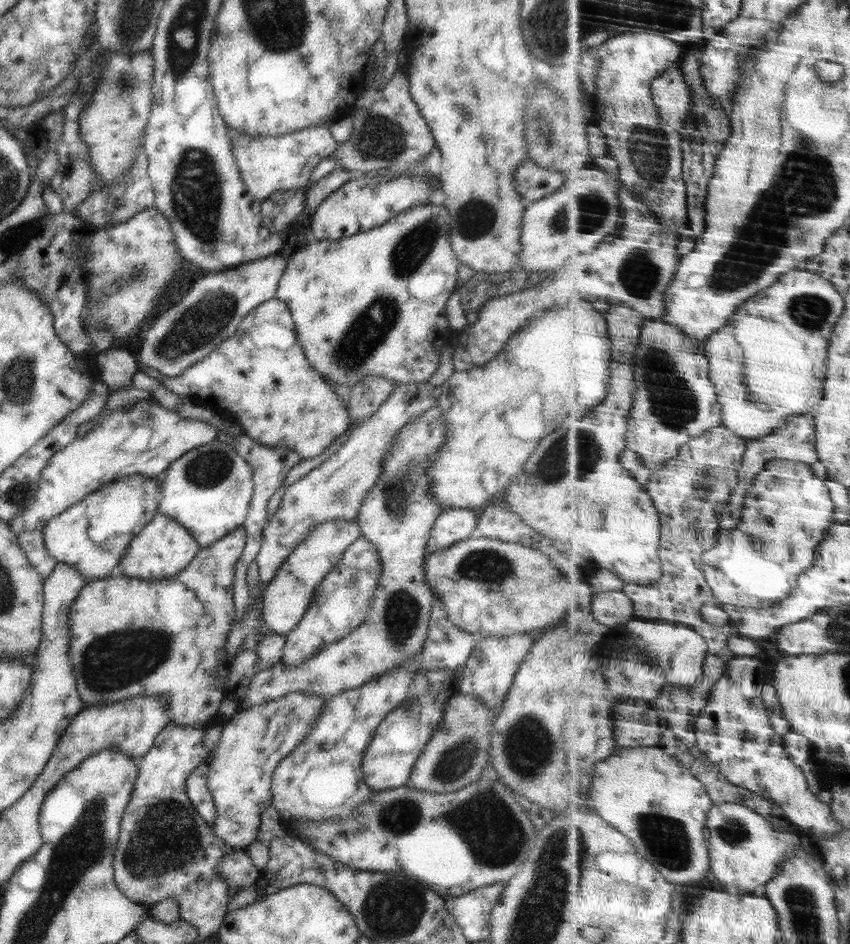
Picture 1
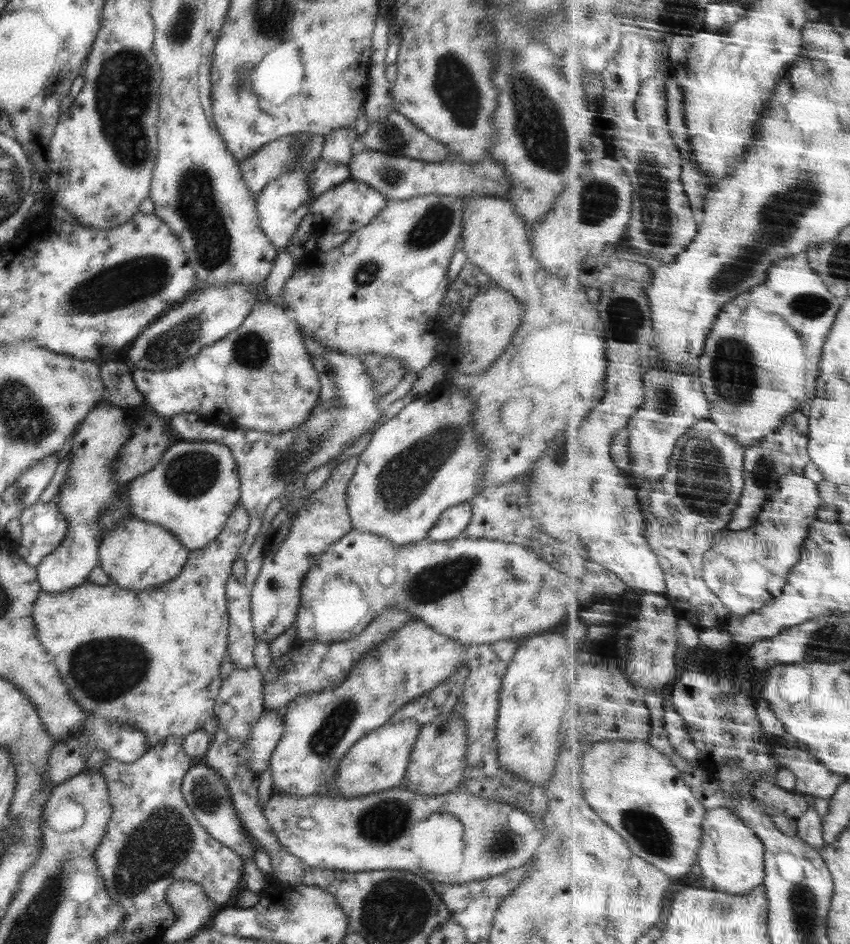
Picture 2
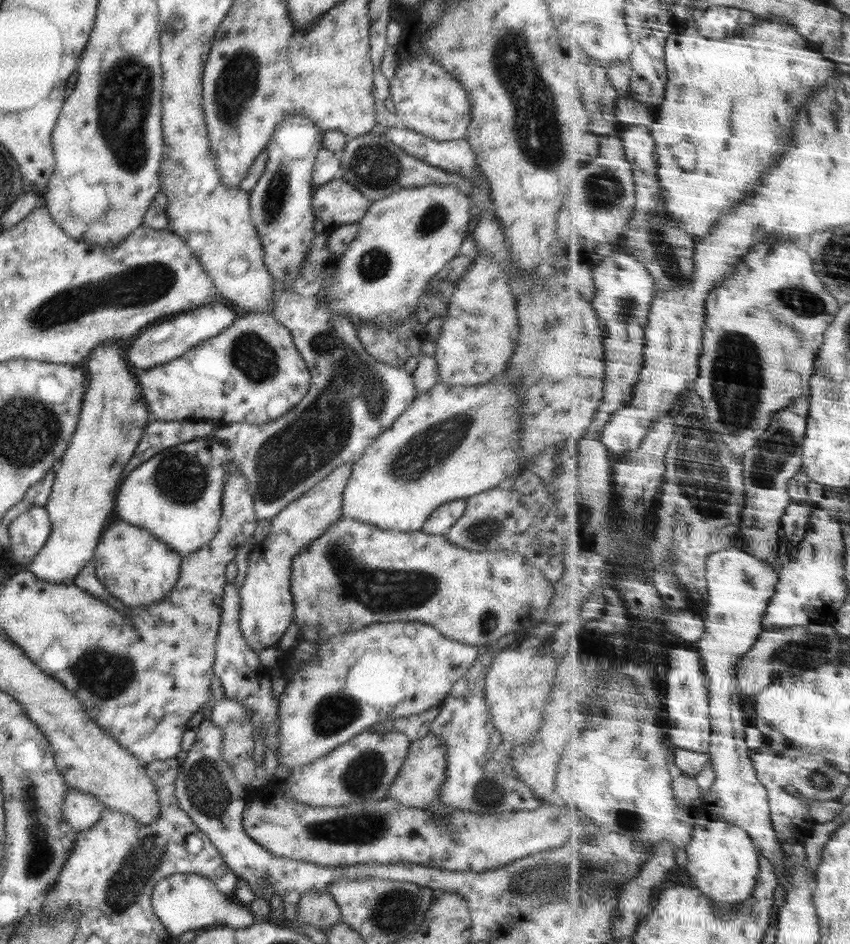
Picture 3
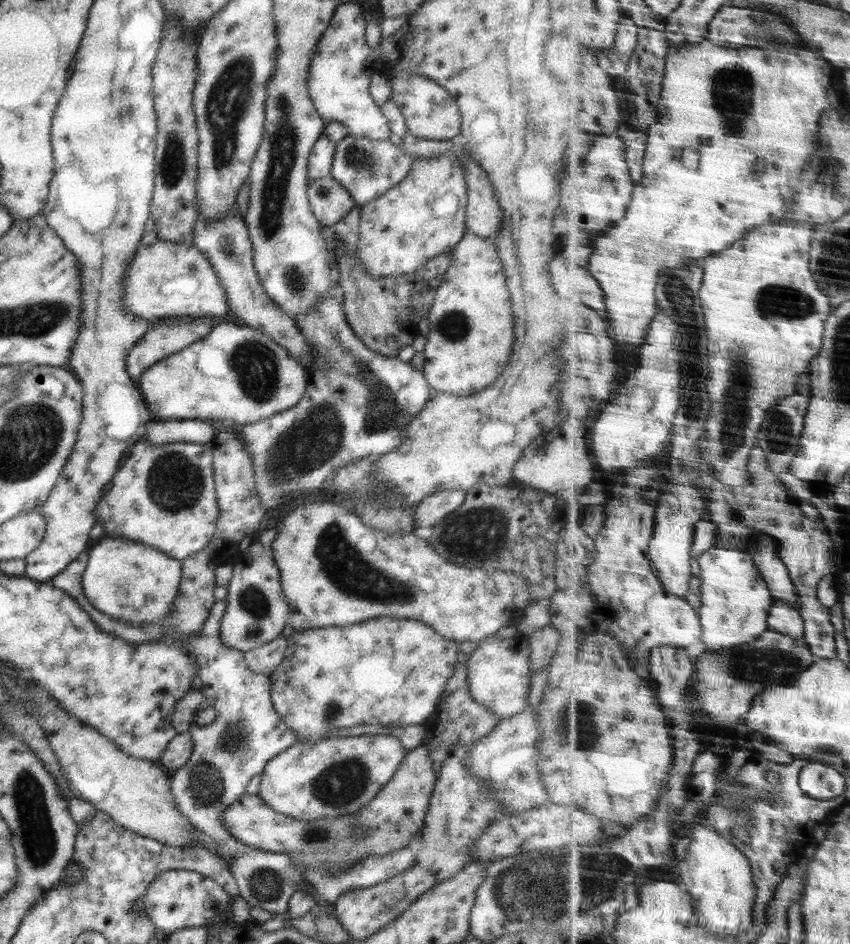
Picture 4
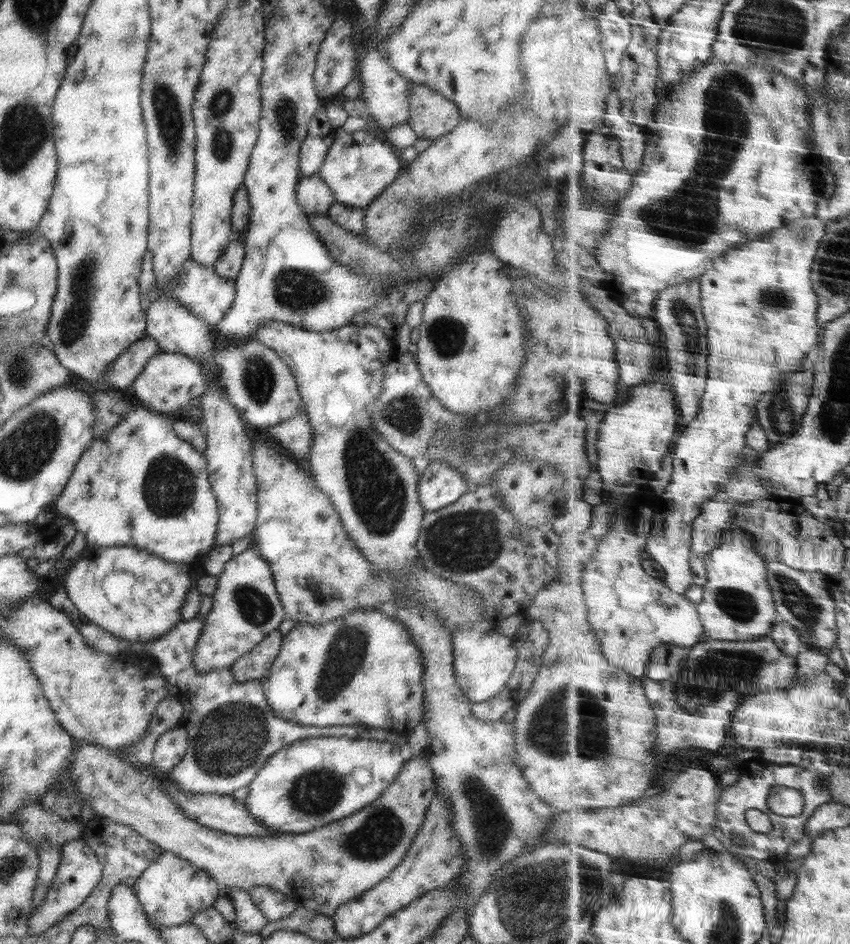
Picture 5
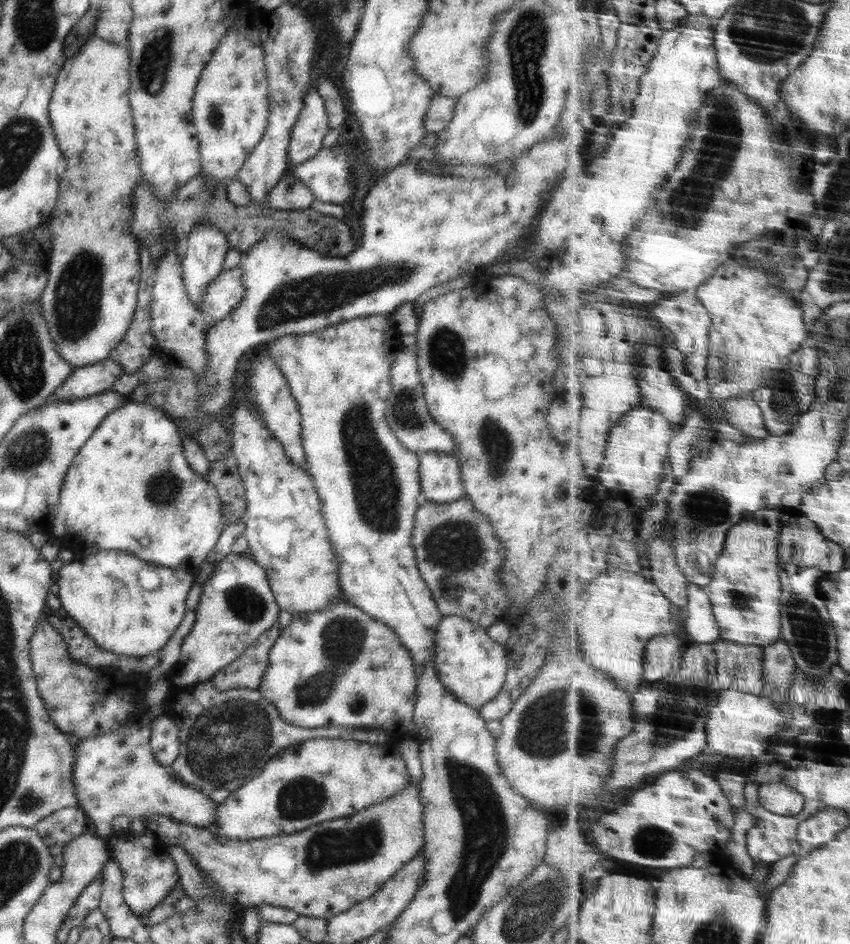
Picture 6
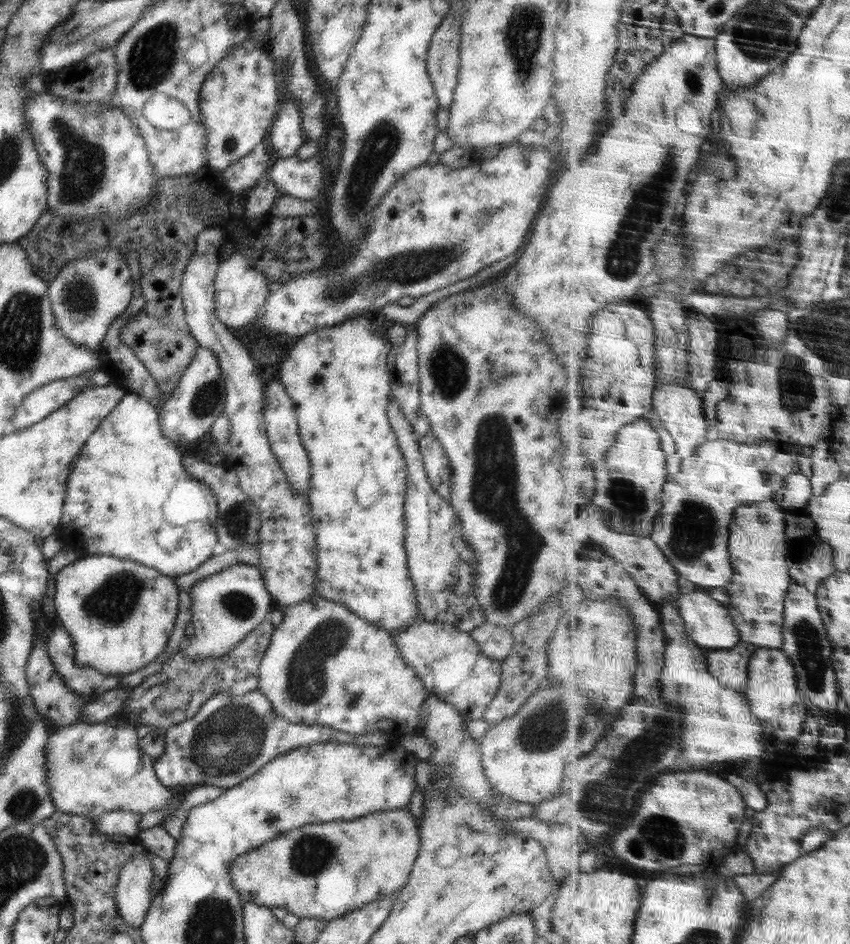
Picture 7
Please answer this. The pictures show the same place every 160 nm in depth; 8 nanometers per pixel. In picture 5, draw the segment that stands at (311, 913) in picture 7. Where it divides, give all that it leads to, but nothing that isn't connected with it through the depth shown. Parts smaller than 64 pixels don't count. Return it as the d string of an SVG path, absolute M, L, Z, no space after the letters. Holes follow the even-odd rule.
M72 740L74 740L74 755L72 755L70 780L76 794L89 804L95 815L133 828L150 842L157 844L163 852L173 853L203 870L220 885L225 896L228 896L231 888L248 891L253 886L269 886L293 899L298 906L307 906L329 917L341 904L346 904L374 888L402 863L424 822L426 811L431 800L435 798L437 790L433 771L425 755L422 755L404 762L398 777L380 797L345 819L326 823L305 833L284 833L262 838L234 836L208 828L188 818L164 791L160 779L150 777L147 770L139 770L131 766L128 761L124 761L121 752L94 743ZM404 793L408 794L406 800L401 798Z

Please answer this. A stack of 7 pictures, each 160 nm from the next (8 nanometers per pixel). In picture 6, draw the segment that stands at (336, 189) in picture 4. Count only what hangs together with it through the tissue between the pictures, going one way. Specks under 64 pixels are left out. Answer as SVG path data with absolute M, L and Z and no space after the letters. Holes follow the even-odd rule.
M286 174L267 192L267 202L270 209L301 211L314 204L315 196L294 175Z

